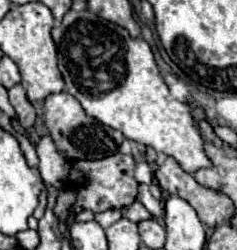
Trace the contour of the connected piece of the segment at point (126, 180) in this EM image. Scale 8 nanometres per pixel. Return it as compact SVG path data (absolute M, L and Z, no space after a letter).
M112 154L112 156L106 156L102 160L94 160L94 162L88 162L88 160L78 160L74 162L74 168L80 170L86 178L88 178L88 184L86 186L76 186L76 192L78 192L78 204L86 210L92 210L92 212L104 212L108 208L124 208L124 206L130 206L134 200L136 200L136 192L138 192L138 182L134 178L134 158L128 154Z

